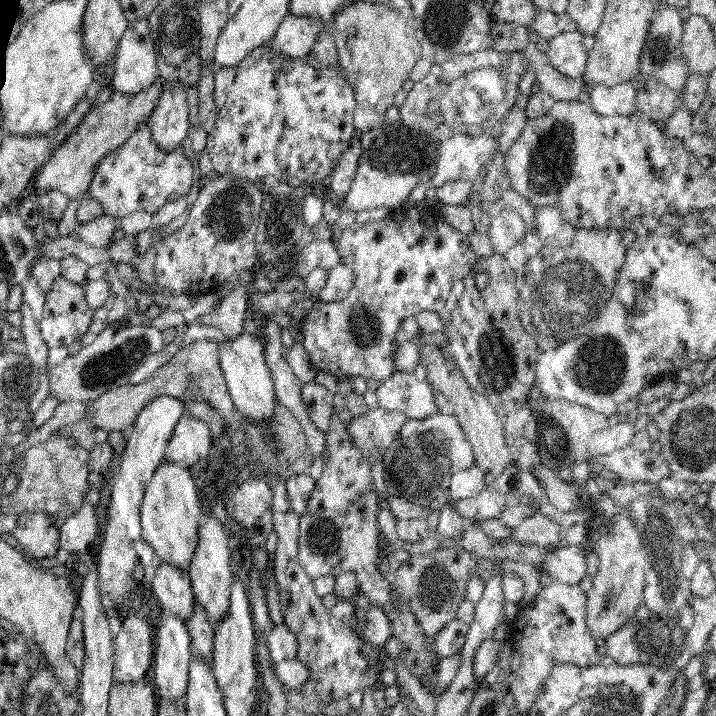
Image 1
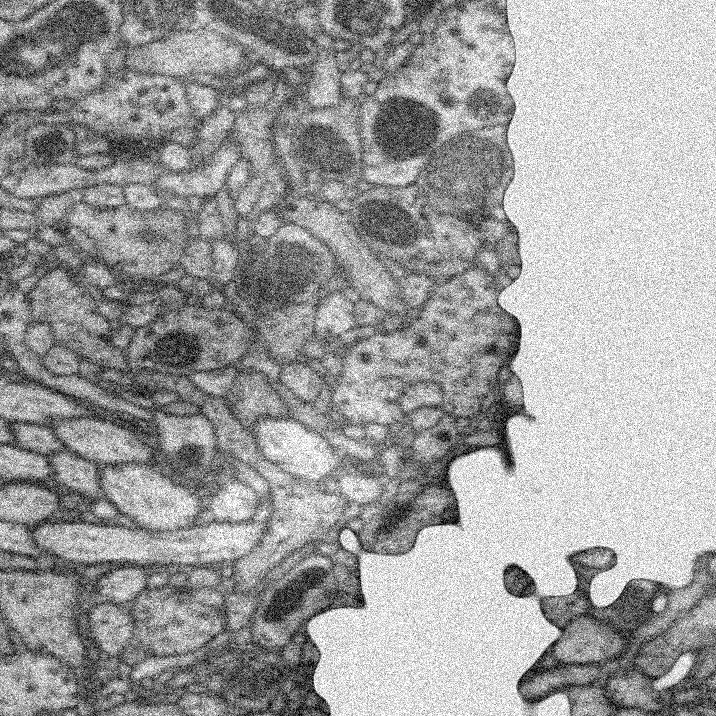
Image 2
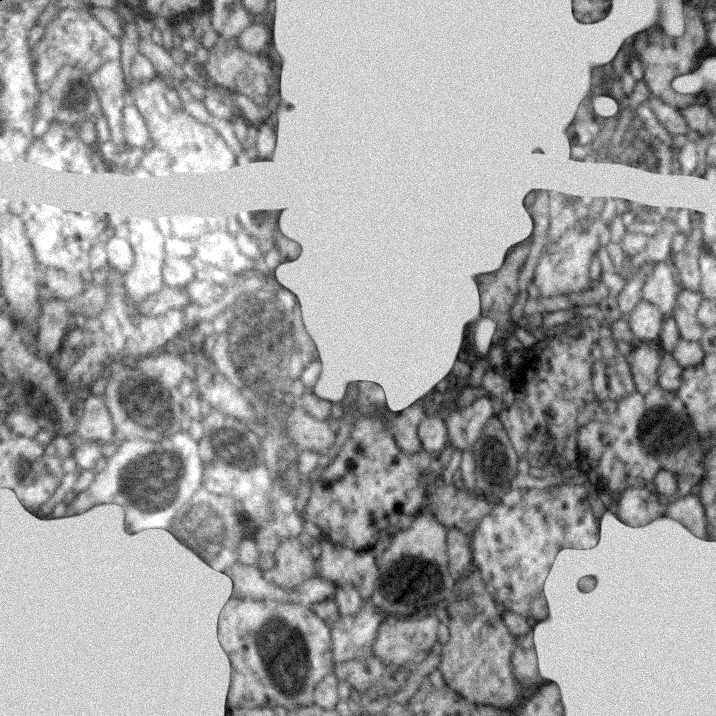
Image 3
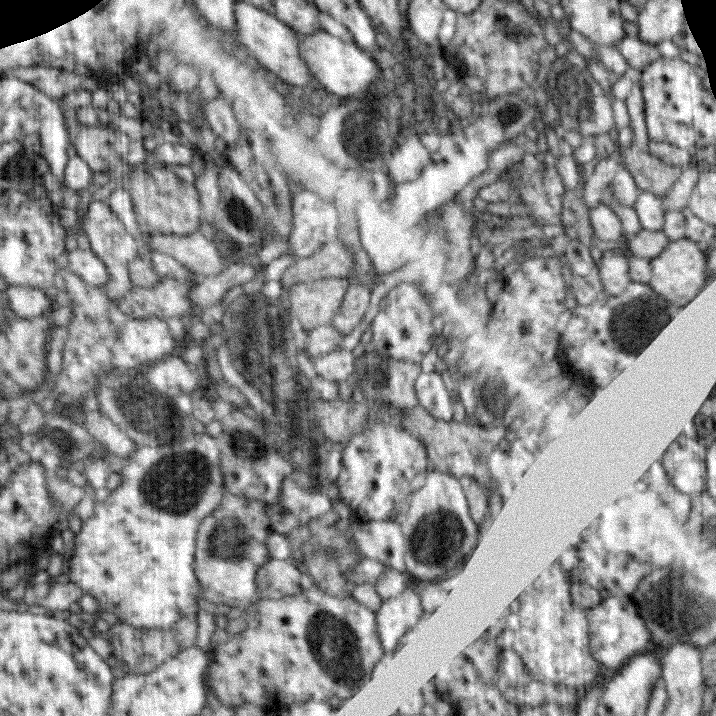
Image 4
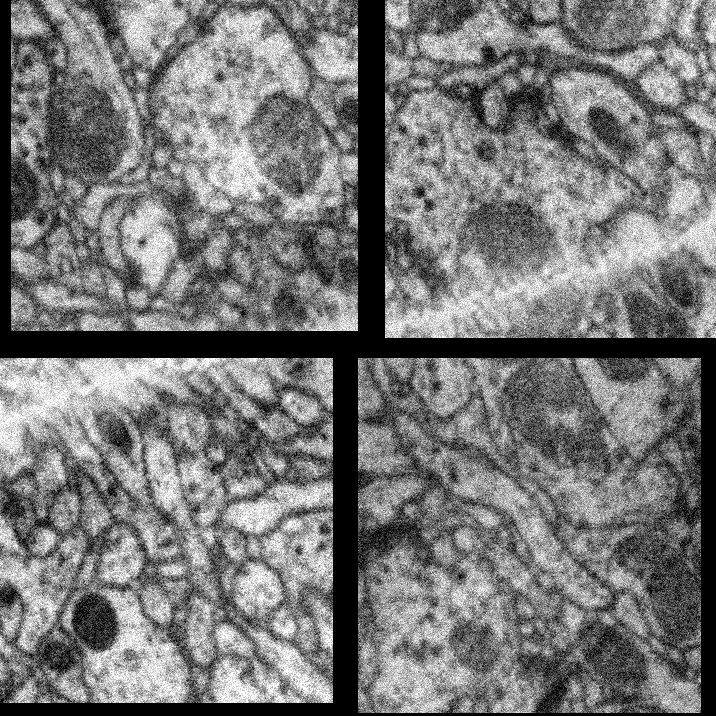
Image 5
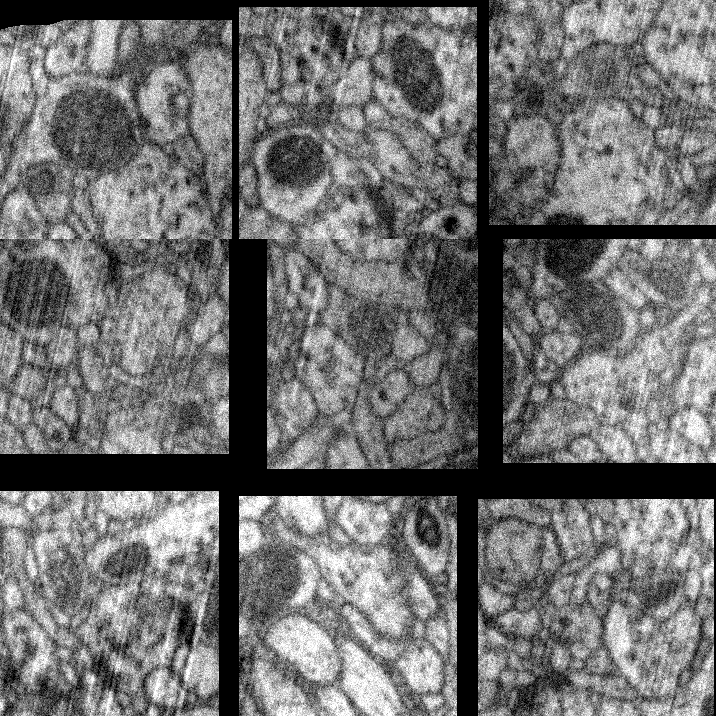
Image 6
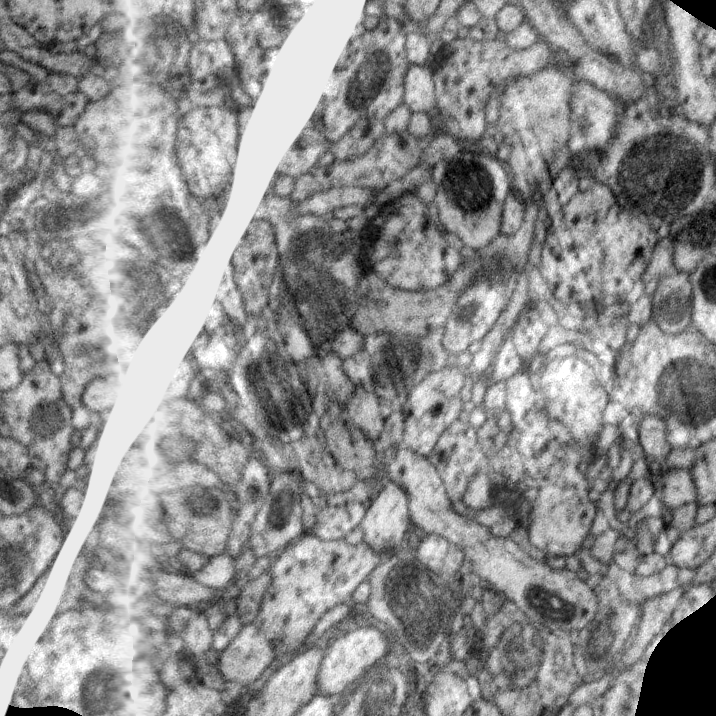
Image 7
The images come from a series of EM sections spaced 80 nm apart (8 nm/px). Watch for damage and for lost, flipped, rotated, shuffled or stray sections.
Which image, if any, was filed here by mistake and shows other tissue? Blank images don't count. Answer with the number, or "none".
5

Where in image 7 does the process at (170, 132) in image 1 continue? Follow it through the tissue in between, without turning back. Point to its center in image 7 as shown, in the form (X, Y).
(671, 310)

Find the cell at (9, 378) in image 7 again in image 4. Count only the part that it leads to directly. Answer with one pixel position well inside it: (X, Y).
(27, 302)

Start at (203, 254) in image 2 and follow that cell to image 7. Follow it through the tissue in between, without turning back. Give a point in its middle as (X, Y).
(177, 477)

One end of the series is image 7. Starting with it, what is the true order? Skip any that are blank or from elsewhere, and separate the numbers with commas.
7, 6, 4, 3, 2, 1

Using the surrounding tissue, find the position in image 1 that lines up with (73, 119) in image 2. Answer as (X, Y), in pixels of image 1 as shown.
(521, 692)

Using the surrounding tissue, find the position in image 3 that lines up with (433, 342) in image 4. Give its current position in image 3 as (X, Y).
(440, 390)

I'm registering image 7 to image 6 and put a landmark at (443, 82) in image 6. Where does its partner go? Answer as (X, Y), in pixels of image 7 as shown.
(344, 85)

